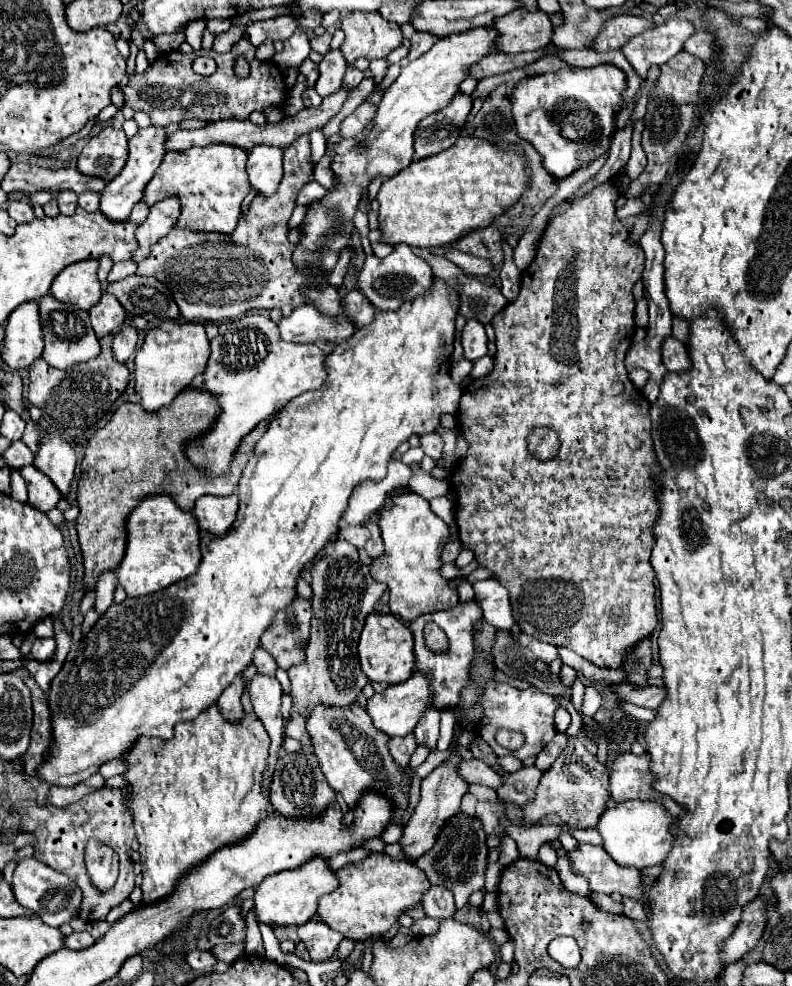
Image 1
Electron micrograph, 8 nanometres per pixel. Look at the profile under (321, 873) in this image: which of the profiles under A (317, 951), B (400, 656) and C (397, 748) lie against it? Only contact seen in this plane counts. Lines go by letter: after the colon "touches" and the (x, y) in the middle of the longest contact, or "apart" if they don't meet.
A: touches (306, 921)
B: apart
C: apart

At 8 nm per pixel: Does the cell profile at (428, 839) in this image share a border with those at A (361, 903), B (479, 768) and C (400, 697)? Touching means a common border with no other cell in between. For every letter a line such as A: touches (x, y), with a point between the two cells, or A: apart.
A: touches (412, 860)
B: touches (461, 773)
C: apart

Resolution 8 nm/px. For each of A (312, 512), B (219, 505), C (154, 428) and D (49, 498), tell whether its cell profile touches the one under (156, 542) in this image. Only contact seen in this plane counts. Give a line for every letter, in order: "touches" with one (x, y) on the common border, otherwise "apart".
A: touches (177, 580)
B: touches (196, 520)
C: touches (135, 508)
D: apart

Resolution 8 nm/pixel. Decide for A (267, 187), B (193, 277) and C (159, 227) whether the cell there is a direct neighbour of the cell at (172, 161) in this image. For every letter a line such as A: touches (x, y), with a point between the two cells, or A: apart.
A: touches (246, 170)
B: touches (211, 231)
C: touches (179, 205)

